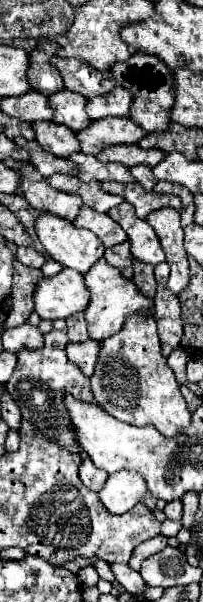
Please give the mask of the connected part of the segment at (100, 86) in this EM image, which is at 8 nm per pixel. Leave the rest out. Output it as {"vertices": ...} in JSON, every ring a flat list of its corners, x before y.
{"vertices":[[53,56,49,62,61,72,65,88,71,92,77,92,85,98,107,94,115,86,113,80,105,78,105,74,101,74,99,70,93,70,93,66,89,66,87,62,63,60,57,56]]}

